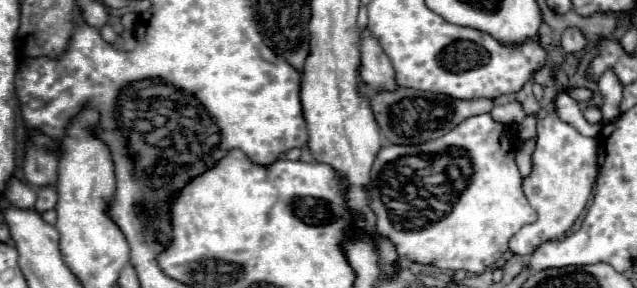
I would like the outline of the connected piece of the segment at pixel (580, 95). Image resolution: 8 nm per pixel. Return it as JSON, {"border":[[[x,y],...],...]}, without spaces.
{"border":[[[573,87],[573,89],[563,89],[571,99],[575,99],[577,103],[583,103],[583,101],[589,101],[593,97],[593,91],[587,89],[587,87]]]}

